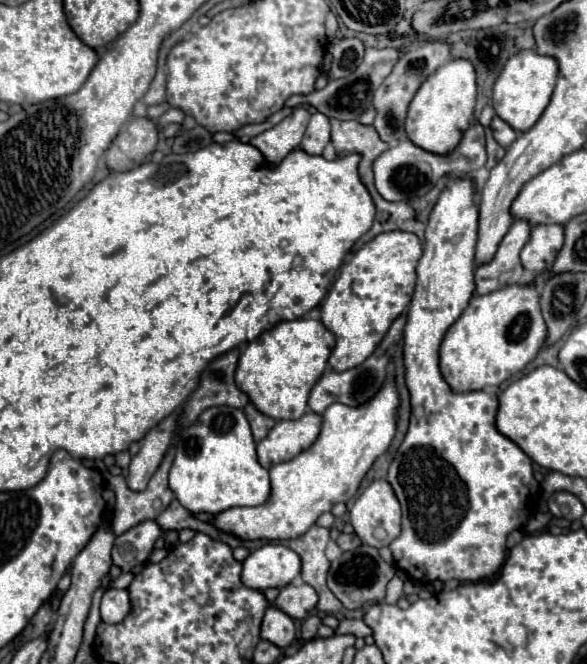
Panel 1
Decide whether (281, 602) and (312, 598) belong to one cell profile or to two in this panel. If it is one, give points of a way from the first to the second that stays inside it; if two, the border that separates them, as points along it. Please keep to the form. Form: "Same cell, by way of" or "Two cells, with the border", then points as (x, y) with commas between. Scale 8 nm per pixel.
Same cell, by way of (291, 591)

